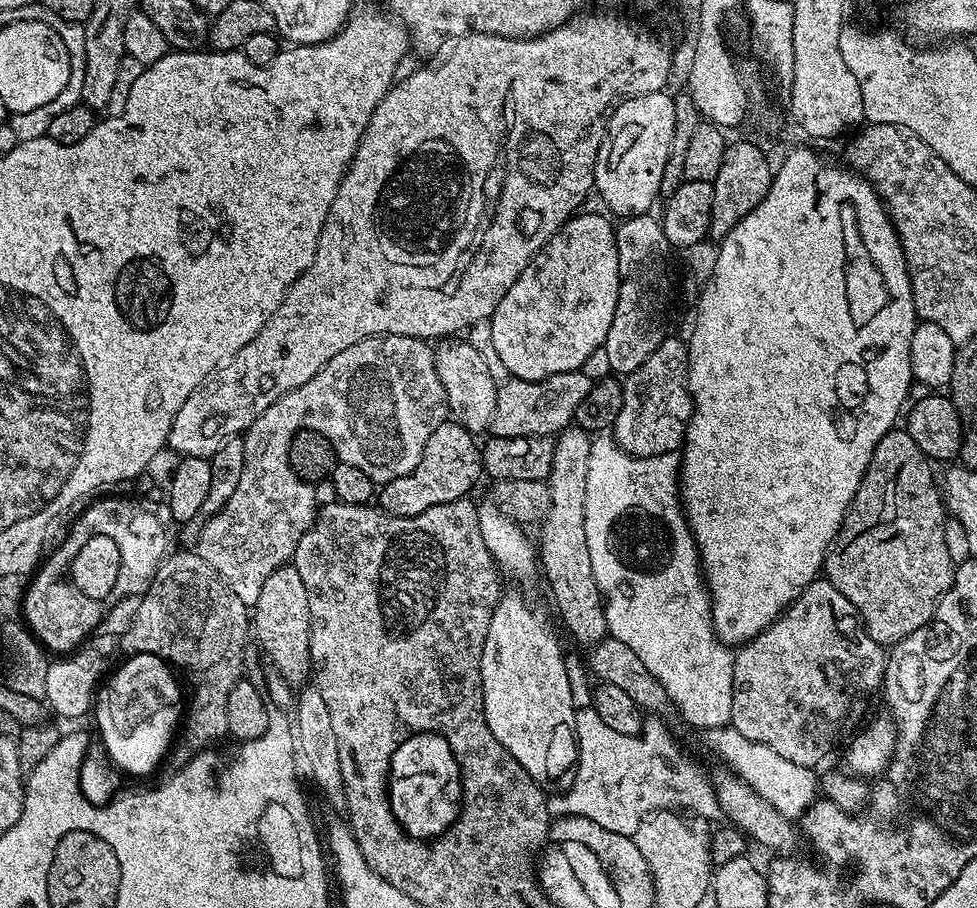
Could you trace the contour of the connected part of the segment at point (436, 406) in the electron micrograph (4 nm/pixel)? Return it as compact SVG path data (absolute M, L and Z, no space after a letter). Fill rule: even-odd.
M384 335L371 336L346 346L342 354L334 354L310 382L290 390L282 398L272 403L276 408L284 404L288 416L304 416L300 420L300 429L309 428L320 432L332 444L339 463L358 466L362 474L371 478L373 485L389 484L394 478L409 476L430 442L430 434L438 430L449 419L450 409L446 390L442 390L438 378L435 351L419 336Z

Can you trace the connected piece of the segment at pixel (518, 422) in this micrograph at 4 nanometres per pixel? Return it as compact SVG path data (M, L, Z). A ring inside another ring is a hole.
M582 371L554 374L545 380L508 378L497 387L490 432L493 436L555 437L575 421L575 411L591 392L593 380Z

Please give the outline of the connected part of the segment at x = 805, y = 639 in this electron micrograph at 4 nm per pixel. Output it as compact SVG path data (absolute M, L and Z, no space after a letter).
M817 578L812 581L810 586L799 596L793 604L788 605L780 617L766 630L762 630L753 640L746 644L739 645L732 661L732 719L731 727L738 730L738 734L745 736L746 739L753 740L758 744L765 744L772 747L786 758L789 762L798 763L799 766L814 768L815 763L823 756L829 755L833 751L832 747L859 722L864 716L864 707L868 704L868 695L884 684L884 666L886 663L885 649L874 638L870 638L864 621L856 607L832 585L826 578Z

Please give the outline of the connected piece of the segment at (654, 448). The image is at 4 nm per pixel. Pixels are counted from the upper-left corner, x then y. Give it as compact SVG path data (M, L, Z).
M672 334L665 335L658 350L638 366L629 376L623 377L622 410L611 426L610 432L616 445L631 456L661 456L676 452L684 443L684 432L688 429L688 419L692 416L692 398L688 394L688 345L683 339Z

